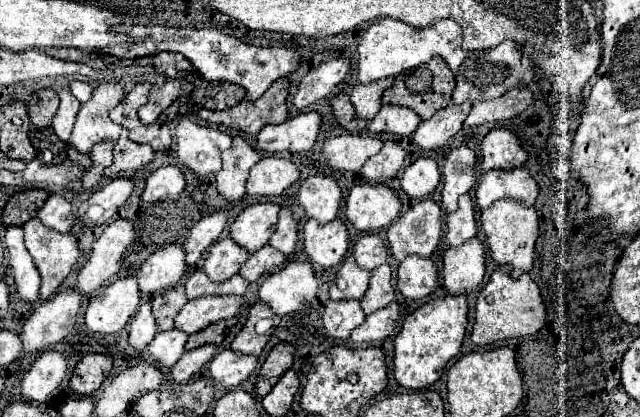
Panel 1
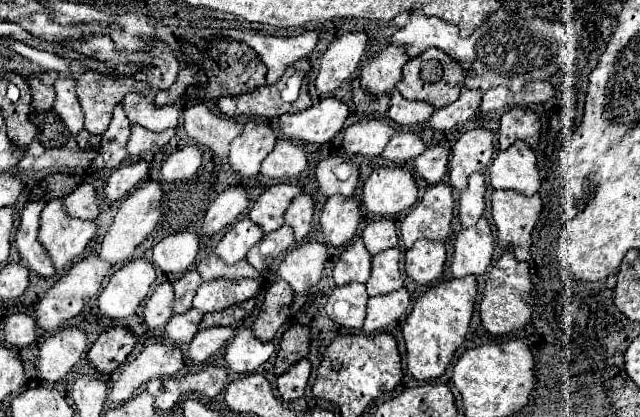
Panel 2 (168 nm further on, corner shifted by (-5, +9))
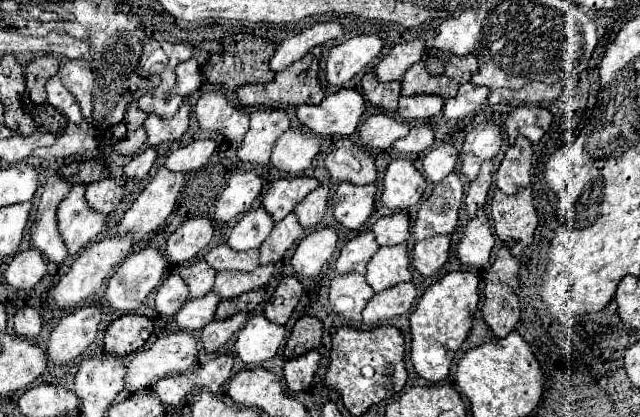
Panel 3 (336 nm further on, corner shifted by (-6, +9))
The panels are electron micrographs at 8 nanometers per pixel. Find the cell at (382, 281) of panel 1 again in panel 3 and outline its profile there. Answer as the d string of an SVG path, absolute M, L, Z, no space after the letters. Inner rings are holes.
M399 243L395 247L379 247L367 265L367 283L375 293L389 289L393 285L411 281L409 273L409 253L407 245Z

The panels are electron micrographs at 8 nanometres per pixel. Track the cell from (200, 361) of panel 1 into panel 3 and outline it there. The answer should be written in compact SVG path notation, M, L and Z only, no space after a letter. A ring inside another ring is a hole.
M237 313L235 317L231 319L223 319L223 321L211 321L207 323L201 333L199 333L199 339L201 339L201 345L207 353L211 351L217 351L221 349L247 321L247 315L245 313Z

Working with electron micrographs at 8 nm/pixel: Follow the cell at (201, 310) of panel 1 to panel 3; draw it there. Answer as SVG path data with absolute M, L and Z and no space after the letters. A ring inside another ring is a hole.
M259 265L253 273L223 271L223 273L217 273L215 277L213 293L217 293L221 299L233 299L247 291L265 287L271 275L273 275L273 265Z

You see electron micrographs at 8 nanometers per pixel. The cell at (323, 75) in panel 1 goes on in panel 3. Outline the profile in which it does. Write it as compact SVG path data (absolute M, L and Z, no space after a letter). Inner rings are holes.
M355 35L329 51L325 77L333 87L349 83L367 63L381 55L383 41L377 35Z

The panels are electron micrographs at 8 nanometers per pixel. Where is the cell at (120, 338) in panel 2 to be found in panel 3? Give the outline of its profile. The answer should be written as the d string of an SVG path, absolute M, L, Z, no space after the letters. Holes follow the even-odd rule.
M123 315L105 331L105 353L113 357L125 357L143 347L151 331L151 319L141 315Z

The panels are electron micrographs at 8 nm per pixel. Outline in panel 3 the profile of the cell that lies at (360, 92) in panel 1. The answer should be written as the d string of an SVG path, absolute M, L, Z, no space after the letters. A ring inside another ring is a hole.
M421 39L399 43L377 63L373 73L381 83L401 81L403 73L419 59L421 59Z

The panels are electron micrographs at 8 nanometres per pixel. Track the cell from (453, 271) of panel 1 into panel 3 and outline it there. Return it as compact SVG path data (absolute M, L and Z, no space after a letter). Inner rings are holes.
M479 211L477 217L471 219L463 229L463 237L457 245L457 257L465 267L481 269L489 261L493 245L495 241L489 227L489 219L483 211Z

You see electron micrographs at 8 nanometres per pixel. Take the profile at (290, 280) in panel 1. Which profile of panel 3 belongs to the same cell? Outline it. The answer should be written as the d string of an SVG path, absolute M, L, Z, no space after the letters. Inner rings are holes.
M331 227L315 231L307 235L295 249L291 257L291 267L295 269L295 277L311 279L317 277L323 265L329 261L337 247L337 233Z

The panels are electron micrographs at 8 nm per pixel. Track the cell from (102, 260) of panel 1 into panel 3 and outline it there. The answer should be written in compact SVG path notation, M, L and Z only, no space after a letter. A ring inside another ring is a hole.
M159 167L153 181L147 183L143 193L125 211L117 227L117 235L123 237L127 233L133 233L133 245L139 245L171 215L181 187L183 173L173 173L165 167Z

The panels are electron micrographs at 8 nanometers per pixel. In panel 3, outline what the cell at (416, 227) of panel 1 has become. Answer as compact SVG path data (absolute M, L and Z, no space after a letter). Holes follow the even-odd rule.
M451 173L441 183L437 183L433 193L421 203L413 223L413 239L421 241L433 235L453 233L461 199L463 183L455 173Z

